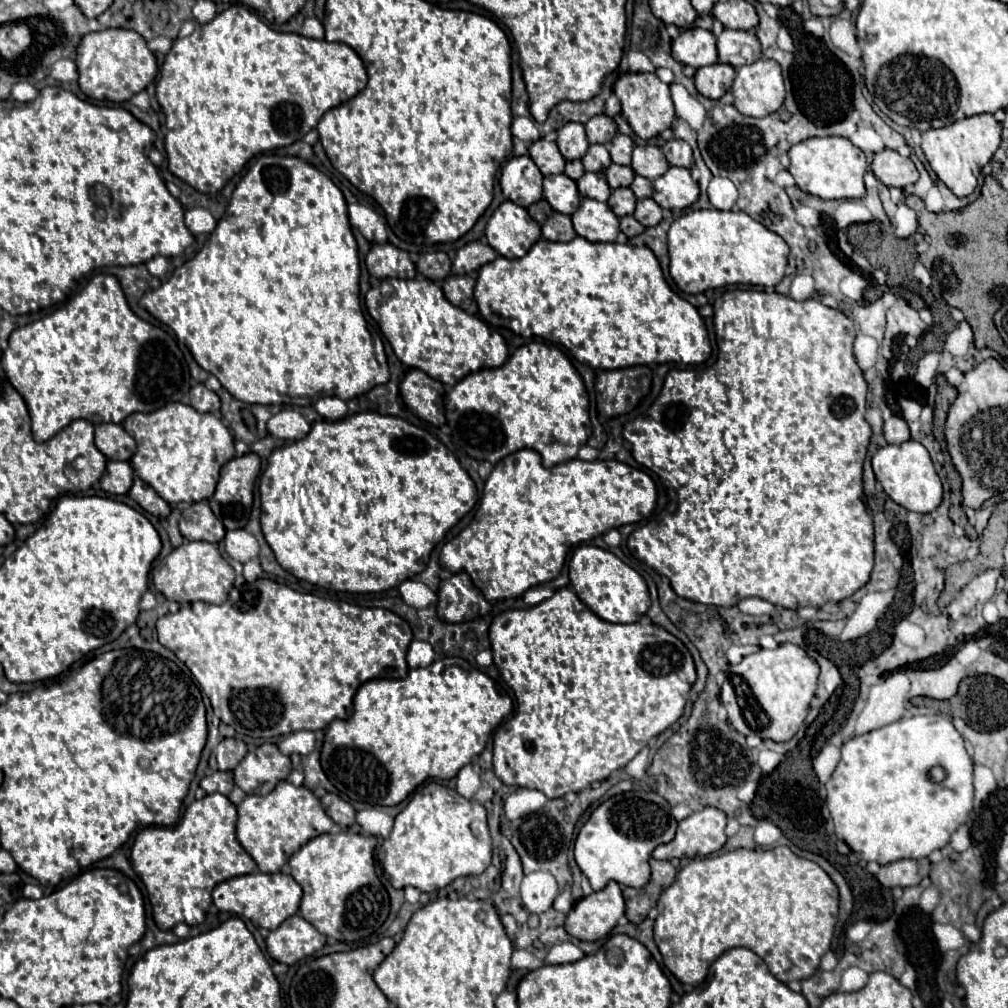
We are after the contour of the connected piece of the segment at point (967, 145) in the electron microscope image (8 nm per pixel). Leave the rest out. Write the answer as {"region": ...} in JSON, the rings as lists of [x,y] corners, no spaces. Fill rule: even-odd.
{"region":[[[979,114],[973,118],[957,120],[951,126],[939,128],[939,130],[927,130],[921,134],[923,142],[921,148],[933,168],[933,172],[947,184],[947,188],[963,198],[969,196],[979,182],[981,168],[993,158],[1001,144],[1001,124],[995,120],[993,114]]]}

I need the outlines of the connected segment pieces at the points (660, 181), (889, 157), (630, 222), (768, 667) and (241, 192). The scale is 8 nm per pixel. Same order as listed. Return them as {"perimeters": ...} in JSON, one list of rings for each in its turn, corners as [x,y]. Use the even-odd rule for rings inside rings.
{"perimeters":[[[[671,166],[663,176],[659,176],[653,182],[653,200],[661,208],[689,208],[699,198],[699,184],[691,178],[691,172],[687,168]]],[[[885,148],[883,152],[875,154],[873,164],[871,164],[875,176],[885,184],[885,186],[897,186],[905,188],[909,184],[915,184],[919,178],[919,172],[911,158],[901,156],[895,150]]],[[[625,216],[625,218],[621,218],[621,232],[625,234],[625,236],[637,236],[637,234],[641,234],[645,228],[633,218],[633,216]]],[[[781,644],[775,650],[759,648],[739,664],[729,666],[721,684],[721,700],[727,708],[729,722],[745,736],[757,734],[763,740],[791,740],[803,724],[811,698],[817,688],[819,664],[795,644]]],[[[261,154],[249,166],[249,172],[237,184],[231,204],[227,206],[223,218],[219,220],[215,232],[205,242],[203,250],[187,260],[181,268],[174,270],[169,280],[161,284],[157,290],[149,290],[139,300],[143,308],[153,314],[157,320],[167,324],[177,338],[183,338],[185,346],[193,348],[193,358],[197,364],[219,378],[225,390],[231,392],[233,398],[249,404],[295,404],[295,406],[311,406],[321,396],[337,396],[341,400],[351,400],[359,394],[365,394],[373,386],[385,384],[389,380],[387,356],[383,350],[383,342],[373,342],[365,316],[361,312],[359,302],[359,254],[357,242],[347,216],[347,202],[343,192],[331,182],[329,176],[319,172],[315,166],[307,164],[297,156],[277,156],[277,154]]]]}

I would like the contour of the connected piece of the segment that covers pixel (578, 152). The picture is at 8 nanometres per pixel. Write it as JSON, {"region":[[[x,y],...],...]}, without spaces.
{"region":[[[567,122],[565,126],[561,126],[557,130],[559,138],[557,138],[557,146],[561,150],[561,154],[565,156],[565,160],[577,160],[583,158],[583,154],[589,148],[587,136],[585,136],[585,126],[579,122]]]}

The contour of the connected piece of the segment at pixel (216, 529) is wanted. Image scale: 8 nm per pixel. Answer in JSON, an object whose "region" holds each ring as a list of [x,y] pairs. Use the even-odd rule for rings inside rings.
{"region":[[[195,502],[185,508],[179,520],[179,530],[187,540],[205,540],[211,544],[221,542],[225,536],[225,526],[221,526],[207,502]]]}

